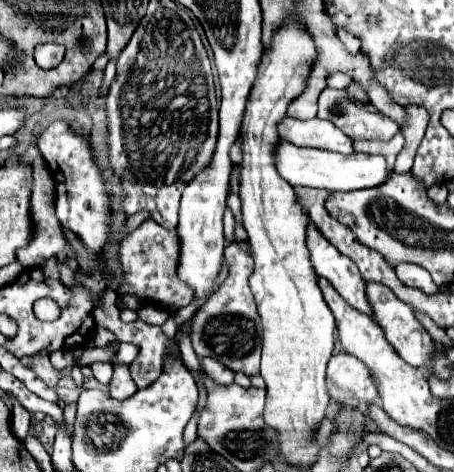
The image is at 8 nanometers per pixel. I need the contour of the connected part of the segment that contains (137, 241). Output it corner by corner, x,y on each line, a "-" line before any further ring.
146,219
136,231
124,237
118,245
118,263
122,267
124,279
122,279
122,285
116,289
116,293
120,297
136,295
146,303
156,303
164,307
168,305
186,307
192,301
192,289
186,287
176,277
178,249
180,249
180,243
178,243
176,231
166,231
164,227
156,225
154,219

